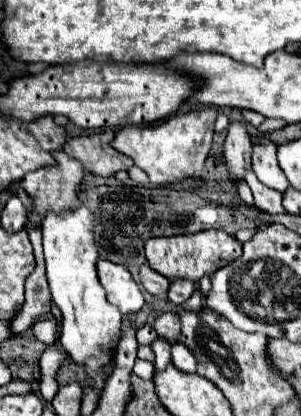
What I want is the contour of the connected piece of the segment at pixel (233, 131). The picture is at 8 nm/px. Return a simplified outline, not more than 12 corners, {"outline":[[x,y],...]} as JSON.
{"outline":[[242,122],[228,128],[224,164],[232,182],[250,168],[252,138]]}

